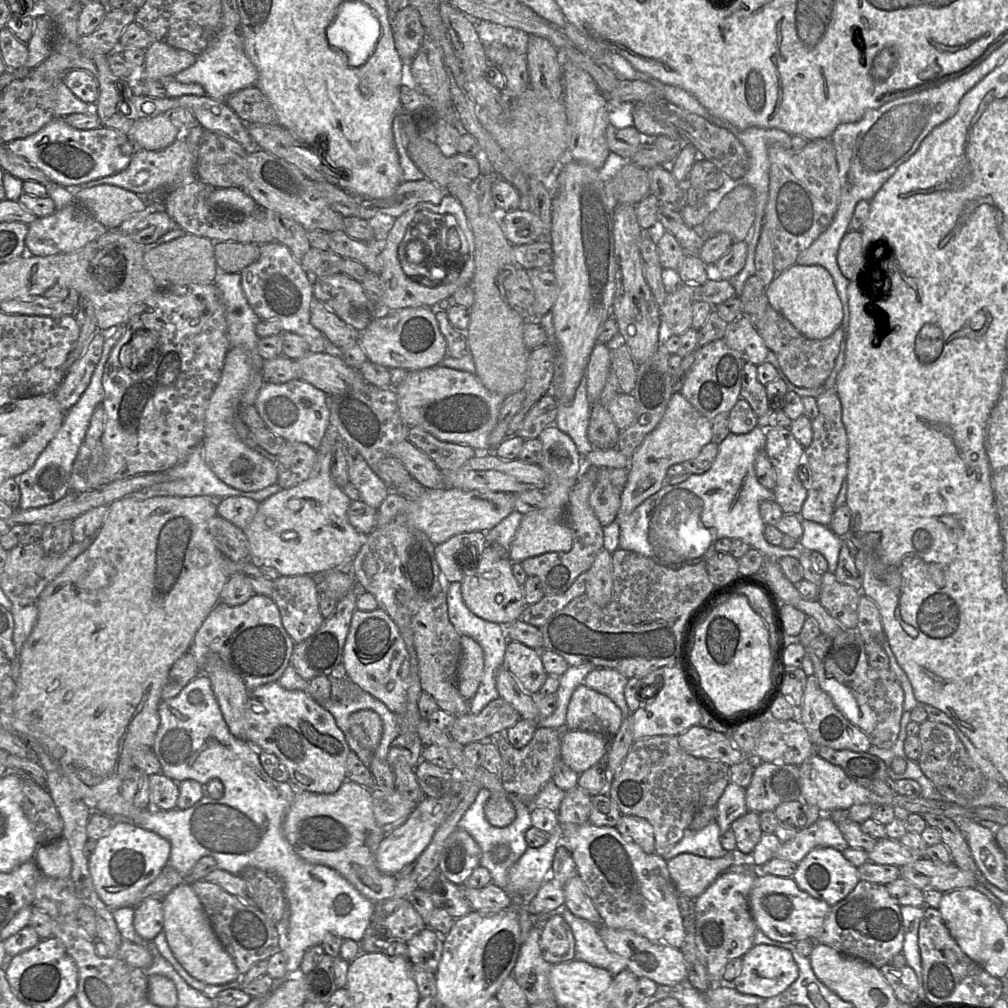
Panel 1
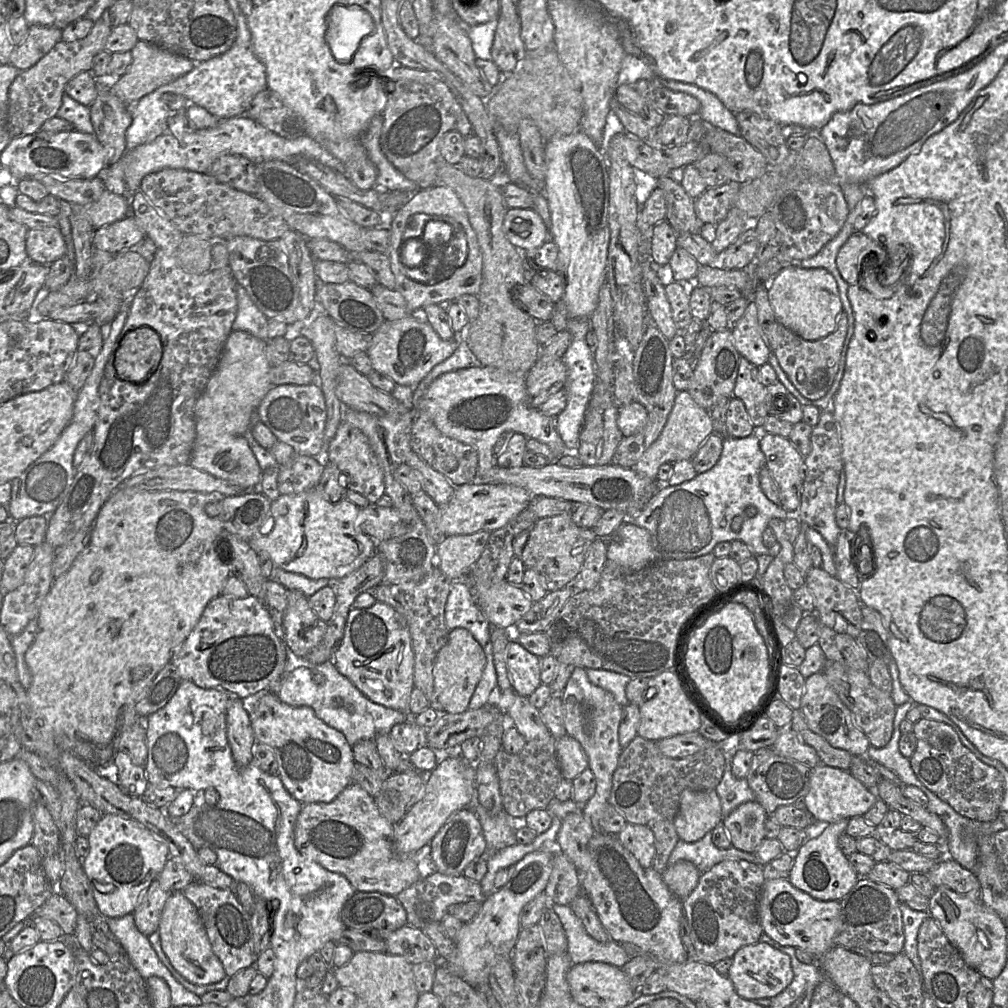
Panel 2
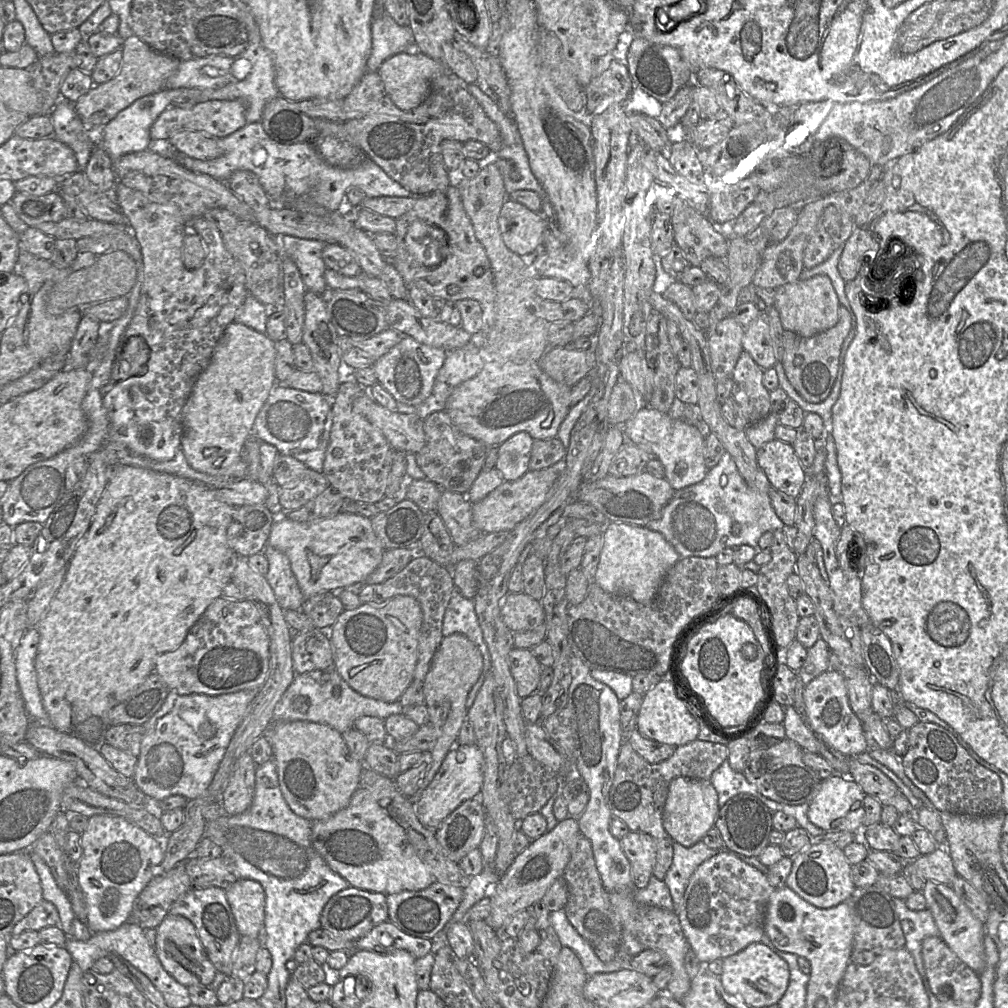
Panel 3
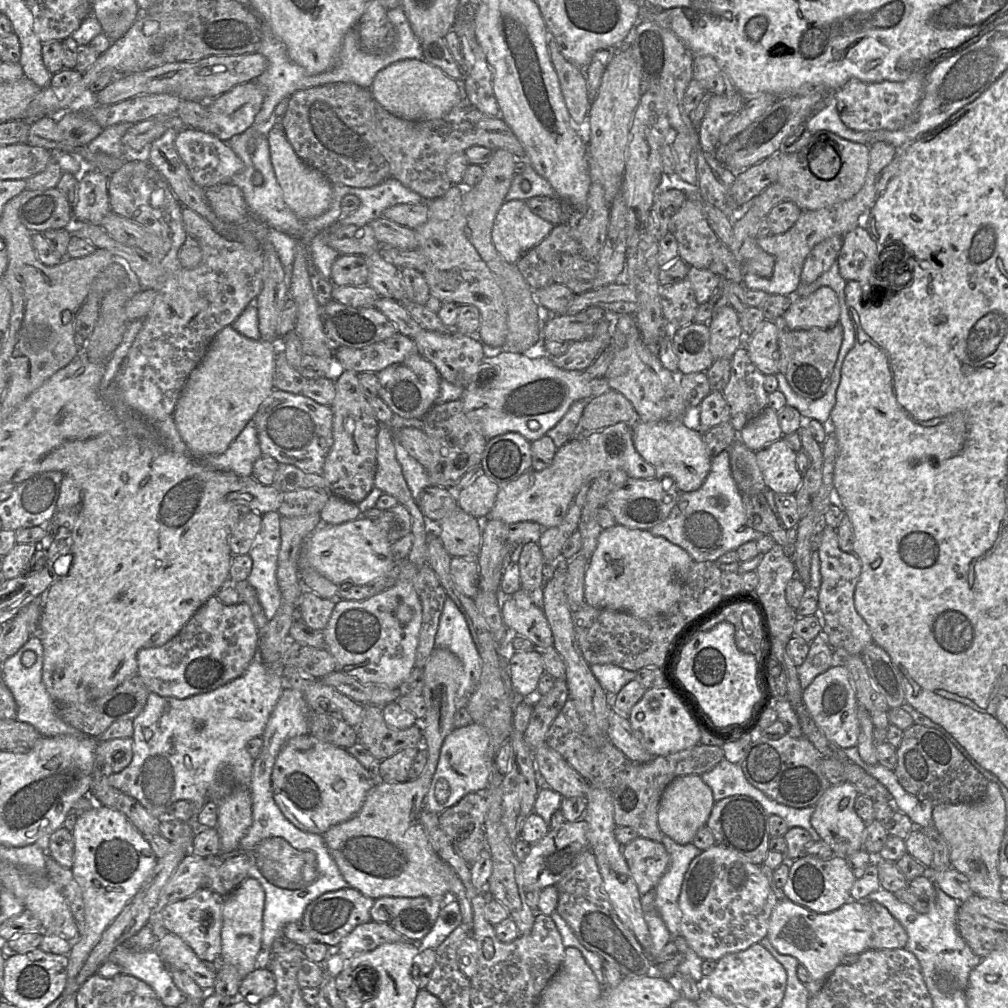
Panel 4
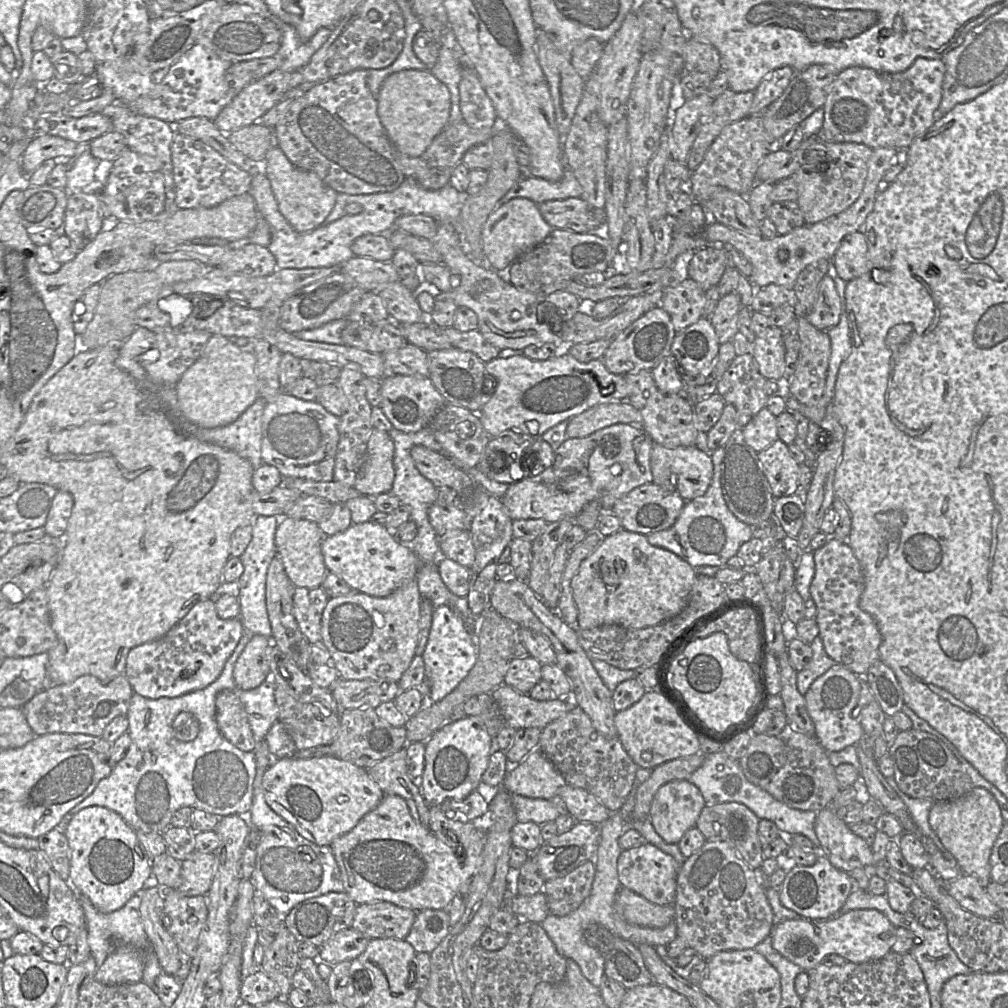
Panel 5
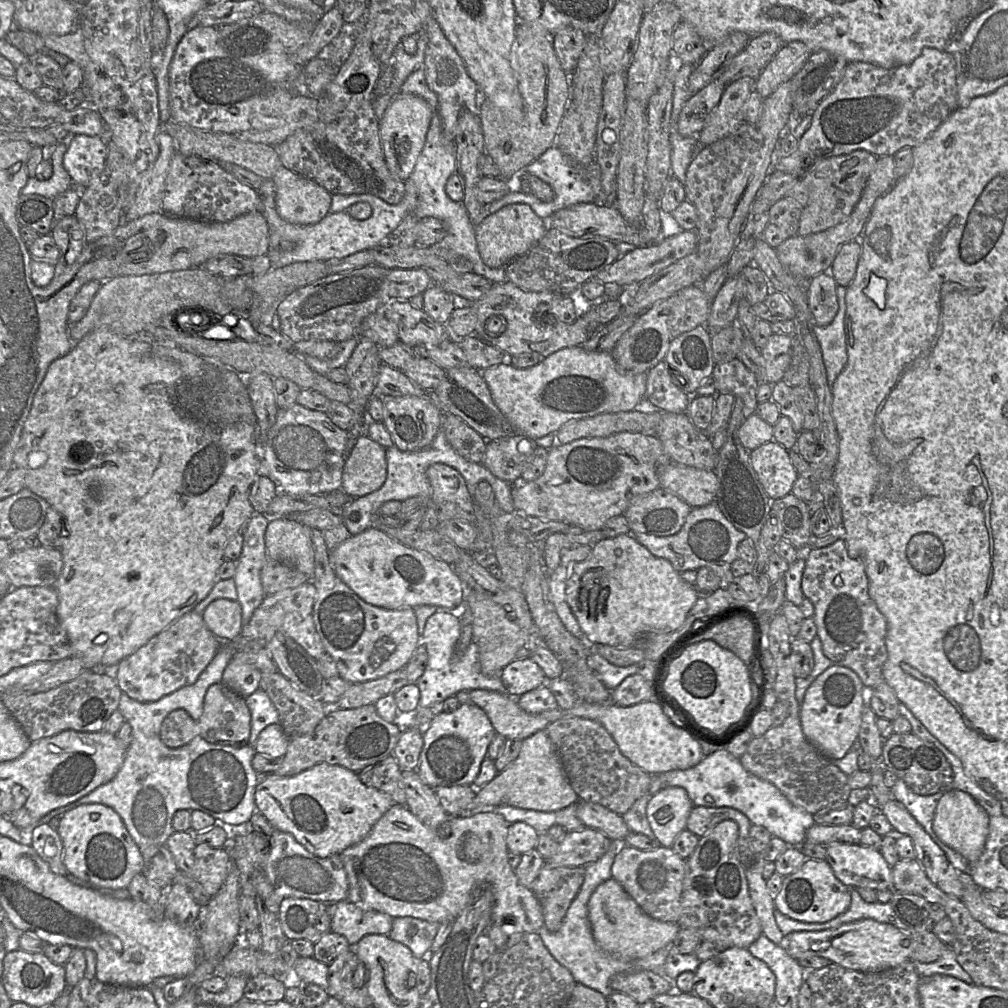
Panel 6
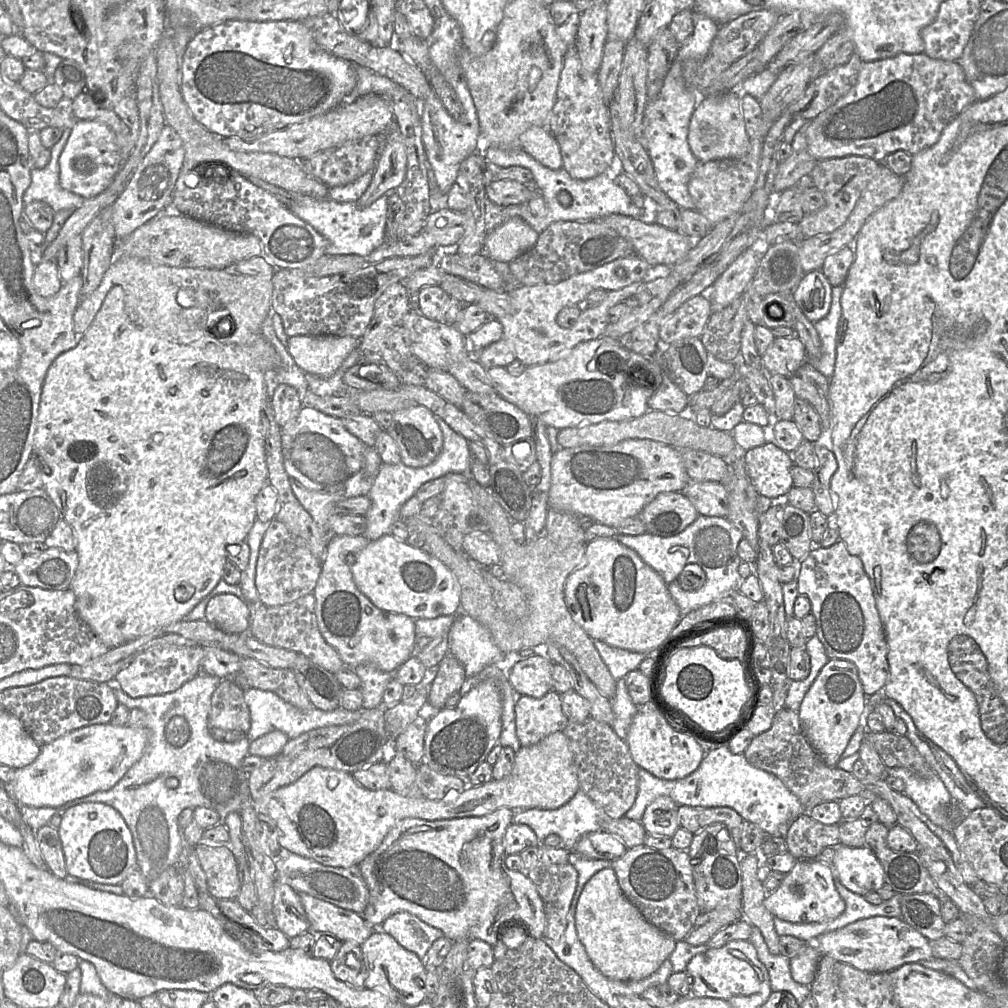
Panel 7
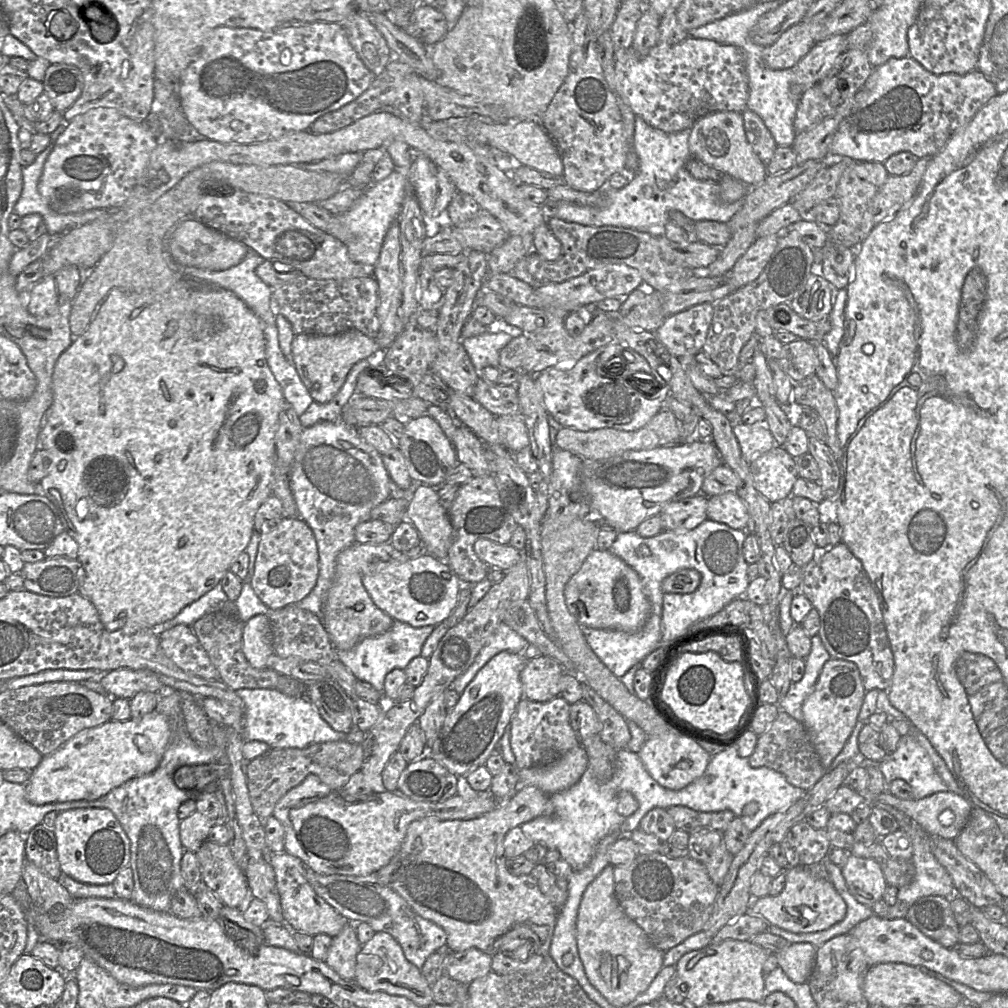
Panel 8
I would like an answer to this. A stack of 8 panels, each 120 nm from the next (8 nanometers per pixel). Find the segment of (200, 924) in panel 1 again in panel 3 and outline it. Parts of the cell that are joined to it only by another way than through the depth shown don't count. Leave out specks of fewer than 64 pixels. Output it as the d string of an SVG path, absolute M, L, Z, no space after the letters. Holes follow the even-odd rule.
M166 915L157 927L155 950L164 969L186 987L208 986L217 974L215 966L206 955L194 924L184 916Z

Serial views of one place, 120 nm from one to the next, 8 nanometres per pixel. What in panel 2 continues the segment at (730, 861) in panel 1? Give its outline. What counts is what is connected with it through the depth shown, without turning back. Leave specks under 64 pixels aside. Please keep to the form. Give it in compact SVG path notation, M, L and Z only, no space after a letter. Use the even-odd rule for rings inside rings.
M680 860L672 866L667 866L662 873L665 883L682 901L697 887L701 874L699 869L688 860Z

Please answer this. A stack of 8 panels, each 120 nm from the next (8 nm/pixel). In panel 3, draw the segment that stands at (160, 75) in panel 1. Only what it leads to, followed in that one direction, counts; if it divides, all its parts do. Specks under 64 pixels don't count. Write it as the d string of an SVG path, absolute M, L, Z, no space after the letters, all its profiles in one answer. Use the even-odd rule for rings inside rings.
M133 34L124 40L121 50L122 64L118 74L106 83L94 85L75 102L75 111L86 129L92 133L95 146L105 125L137 99L164 89L166 80L176 72L181 63L177 58L153 50Z

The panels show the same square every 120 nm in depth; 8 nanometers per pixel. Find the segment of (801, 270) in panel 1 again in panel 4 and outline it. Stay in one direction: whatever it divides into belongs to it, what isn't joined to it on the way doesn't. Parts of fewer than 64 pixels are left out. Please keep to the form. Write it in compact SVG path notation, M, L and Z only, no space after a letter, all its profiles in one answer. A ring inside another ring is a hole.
M821 286L807 297L793 297L783 318L791 330L831 328L840 320L840 306L836 293Z

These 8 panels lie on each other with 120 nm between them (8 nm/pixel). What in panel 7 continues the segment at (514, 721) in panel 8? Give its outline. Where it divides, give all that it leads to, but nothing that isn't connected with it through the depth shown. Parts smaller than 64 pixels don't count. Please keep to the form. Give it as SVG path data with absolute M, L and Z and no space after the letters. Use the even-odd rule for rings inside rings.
M553 689L541 698L517 697L516 734L521 746L536 744L549 734L565 729L569 720L562 711L560 695Z

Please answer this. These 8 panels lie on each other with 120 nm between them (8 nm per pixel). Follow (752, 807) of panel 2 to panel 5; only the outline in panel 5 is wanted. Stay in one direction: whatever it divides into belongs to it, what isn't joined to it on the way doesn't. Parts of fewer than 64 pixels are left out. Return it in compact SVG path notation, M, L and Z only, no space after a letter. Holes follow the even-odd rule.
M737 802L706 805L696 822L696 828L703 834L706 841L723 841L733 846L745 863L754 869L762 867L764 860L763 846L758 837L760 819L745 805Z

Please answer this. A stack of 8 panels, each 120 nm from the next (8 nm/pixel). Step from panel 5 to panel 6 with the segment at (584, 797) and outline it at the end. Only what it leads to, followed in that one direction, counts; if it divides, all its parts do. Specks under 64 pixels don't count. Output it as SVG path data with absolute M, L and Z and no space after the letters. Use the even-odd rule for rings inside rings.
M579 800L577 817L584 827L599 830L614 842L624 843L624 839L630 833L622 815L597 803Z

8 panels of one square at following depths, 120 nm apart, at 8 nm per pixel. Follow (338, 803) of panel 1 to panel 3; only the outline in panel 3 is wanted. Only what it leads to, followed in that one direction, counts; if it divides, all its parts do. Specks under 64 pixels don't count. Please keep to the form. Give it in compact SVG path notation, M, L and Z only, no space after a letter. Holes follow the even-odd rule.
M362 785L345 808L326 819L312 822L311 840L313 848L329 867L355 888L393 895L420 891L436 881L404 828Z

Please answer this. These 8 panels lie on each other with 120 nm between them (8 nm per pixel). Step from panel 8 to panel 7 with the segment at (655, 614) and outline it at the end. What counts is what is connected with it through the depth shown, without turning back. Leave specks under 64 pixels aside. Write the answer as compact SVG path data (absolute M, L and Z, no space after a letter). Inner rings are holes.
M597 639L593 640L593 643L616 681L625 678L631 671L637 670L648 655L653 655L613 647Z

